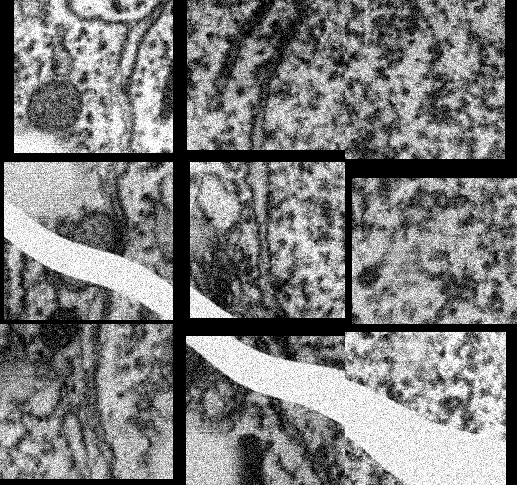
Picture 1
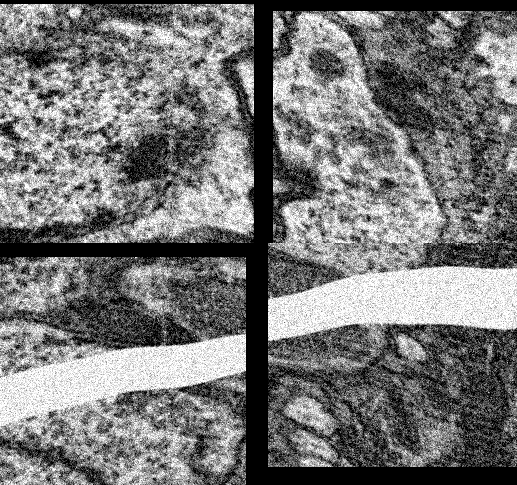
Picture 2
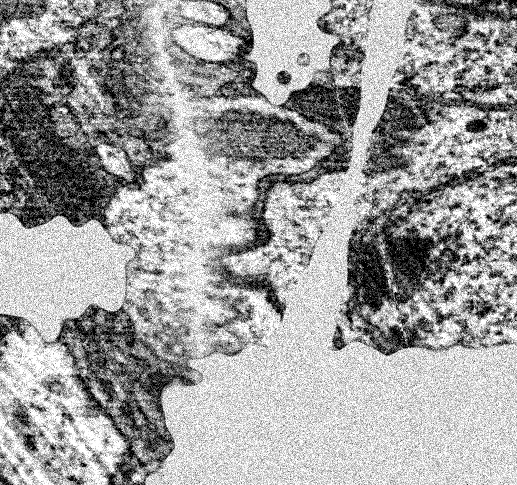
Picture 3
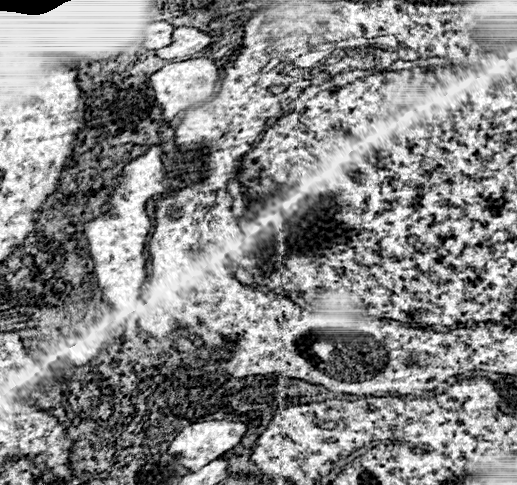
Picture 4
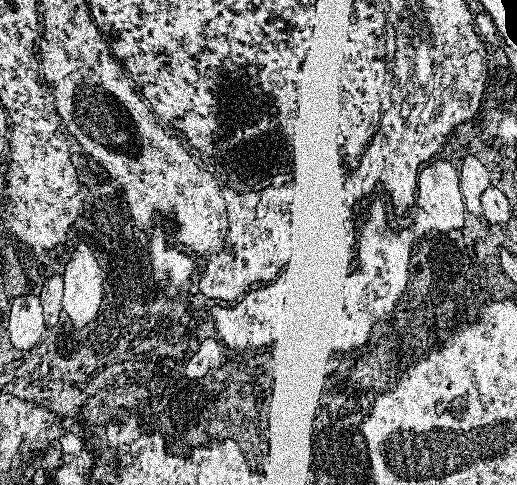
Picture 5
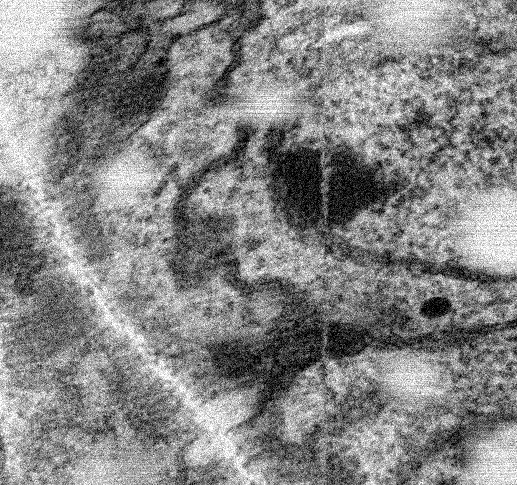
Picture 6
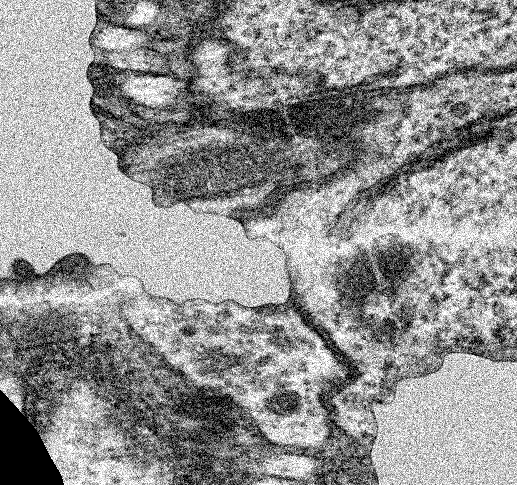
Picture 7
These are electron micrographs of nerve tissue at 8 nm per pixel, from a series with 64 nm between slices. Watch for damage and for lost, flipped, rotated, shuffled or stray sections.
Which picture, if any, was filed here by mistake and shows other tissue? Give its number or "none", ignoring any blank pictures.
1

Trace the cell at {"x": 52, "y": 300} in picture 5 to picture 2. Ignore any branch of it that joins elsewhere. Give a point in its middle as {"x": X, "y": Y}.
{"x": 306, "y": 443}

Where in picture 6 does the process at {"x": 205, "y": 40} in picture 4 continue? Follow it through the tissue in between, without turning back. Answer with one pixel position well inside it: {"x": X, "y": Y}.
{"x": 197, "y": 13}

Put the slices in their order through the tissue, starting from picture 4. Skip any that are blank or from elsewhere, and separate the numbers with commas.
4, 5, 6, 3, 7, 2

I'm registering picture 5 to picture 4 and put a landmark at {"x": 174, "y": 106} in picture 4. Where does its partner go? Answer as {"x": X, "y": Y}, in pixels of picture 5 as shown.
{"x": 427, "y": 210}

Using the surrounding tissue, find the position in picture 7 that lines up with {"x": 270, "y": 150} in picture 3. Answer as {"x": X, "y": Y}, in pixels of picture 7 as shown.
{"x": 231, "y": 182}

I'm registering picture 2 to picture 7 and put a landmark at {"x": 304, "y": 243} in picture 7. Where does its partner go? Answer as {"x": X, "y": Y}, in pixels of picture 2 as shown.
{"x": 202, "y": 196}

